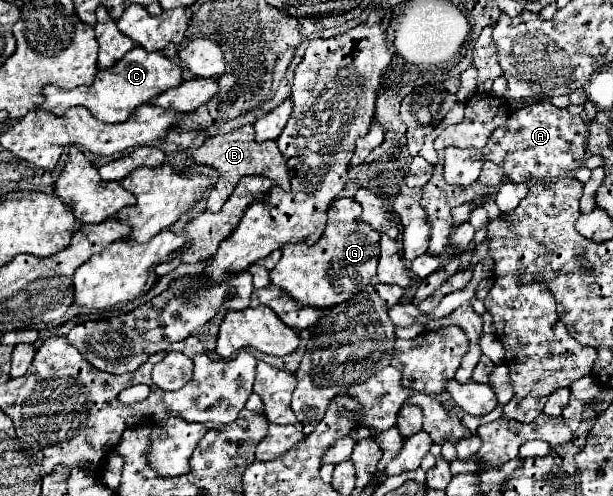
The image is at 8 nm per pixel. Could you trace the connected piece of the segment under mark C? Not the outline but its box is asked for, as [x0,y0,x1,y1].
[41,46,183,122]

